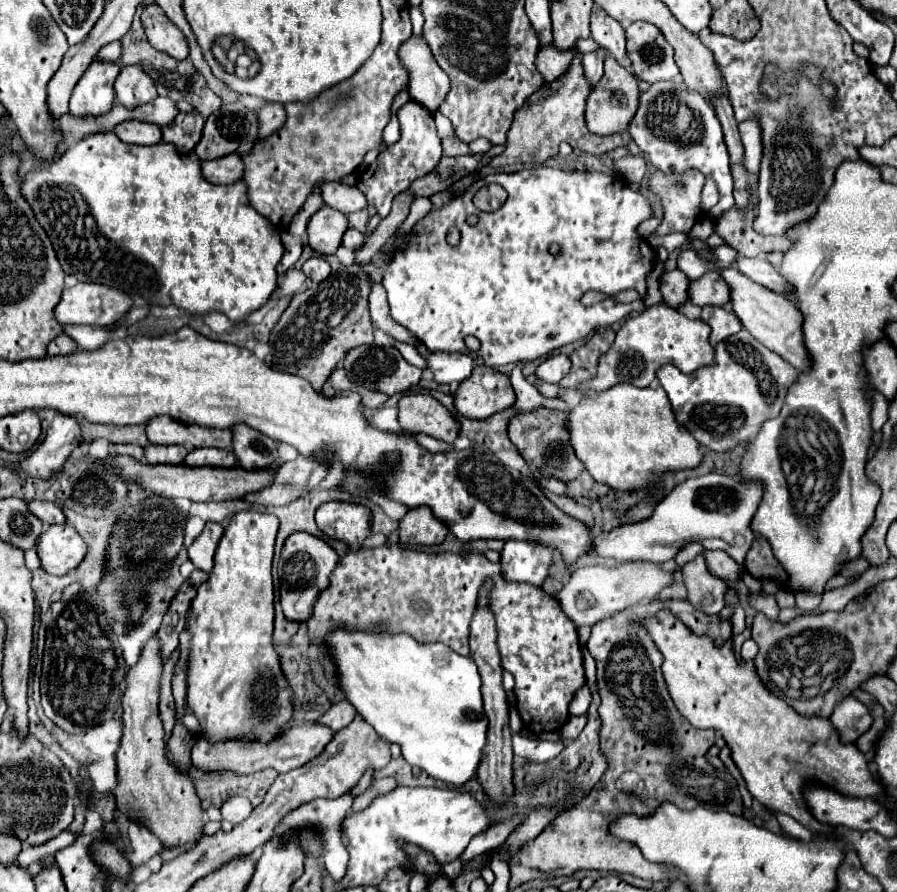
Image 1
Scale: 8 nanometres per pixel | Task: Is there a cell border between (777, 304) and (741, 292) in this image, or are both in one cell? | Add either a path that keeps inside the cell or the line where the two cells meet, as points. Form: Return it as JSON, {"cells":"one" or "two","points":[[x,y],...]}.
{"cells":"one","points":[[759,297]]}

